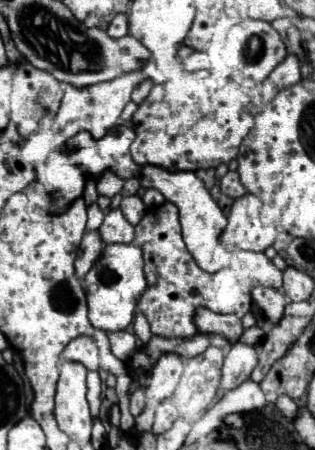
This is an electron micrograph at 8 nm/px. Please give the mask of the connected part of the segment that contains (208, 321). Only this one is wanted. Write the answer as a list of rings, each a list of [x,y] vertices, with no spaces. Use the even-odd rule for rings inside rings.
[[[206,307],[196,309],[194,313],[194,325],[198,327],[200,333],[208,333],[208,335],[224,335],[226,339],[230,339],[232,343],[238,341],[238,337],[242,335],[242,323],[236,315],[222,315],[222,313],[214,313]]]

